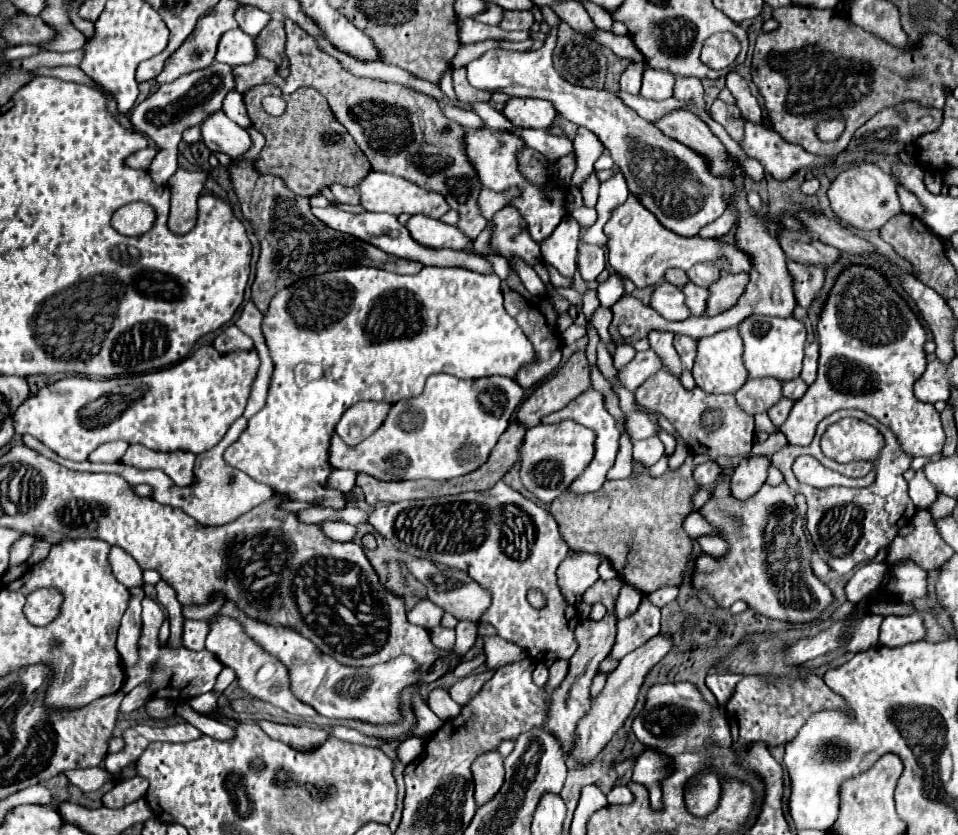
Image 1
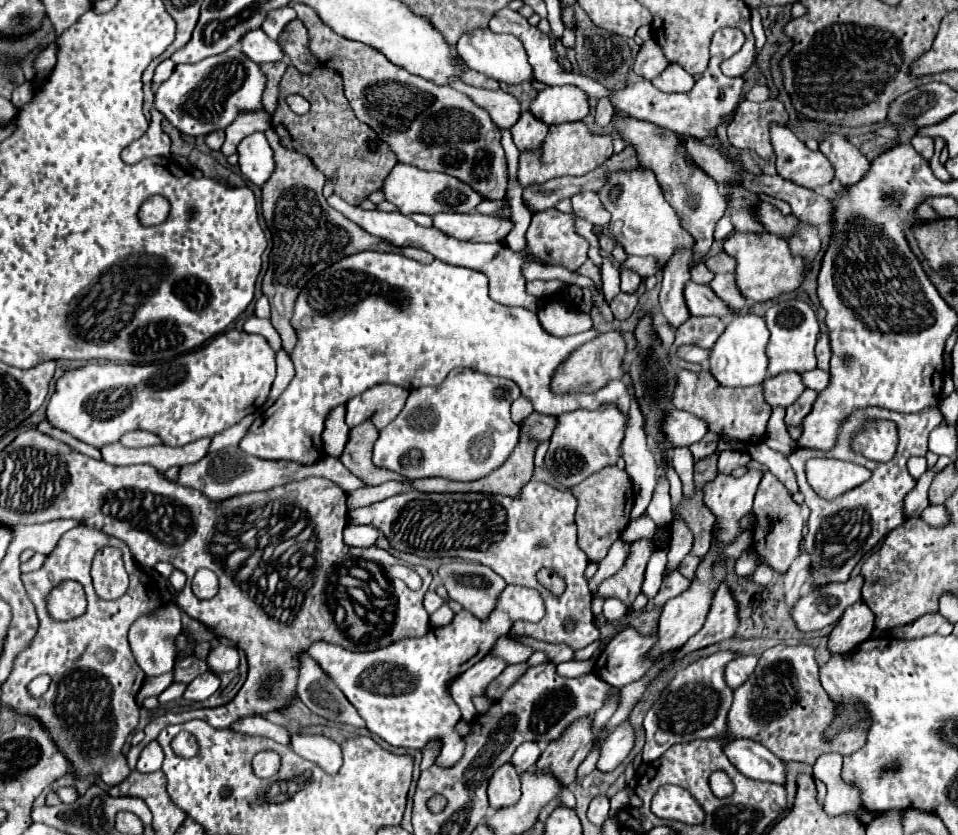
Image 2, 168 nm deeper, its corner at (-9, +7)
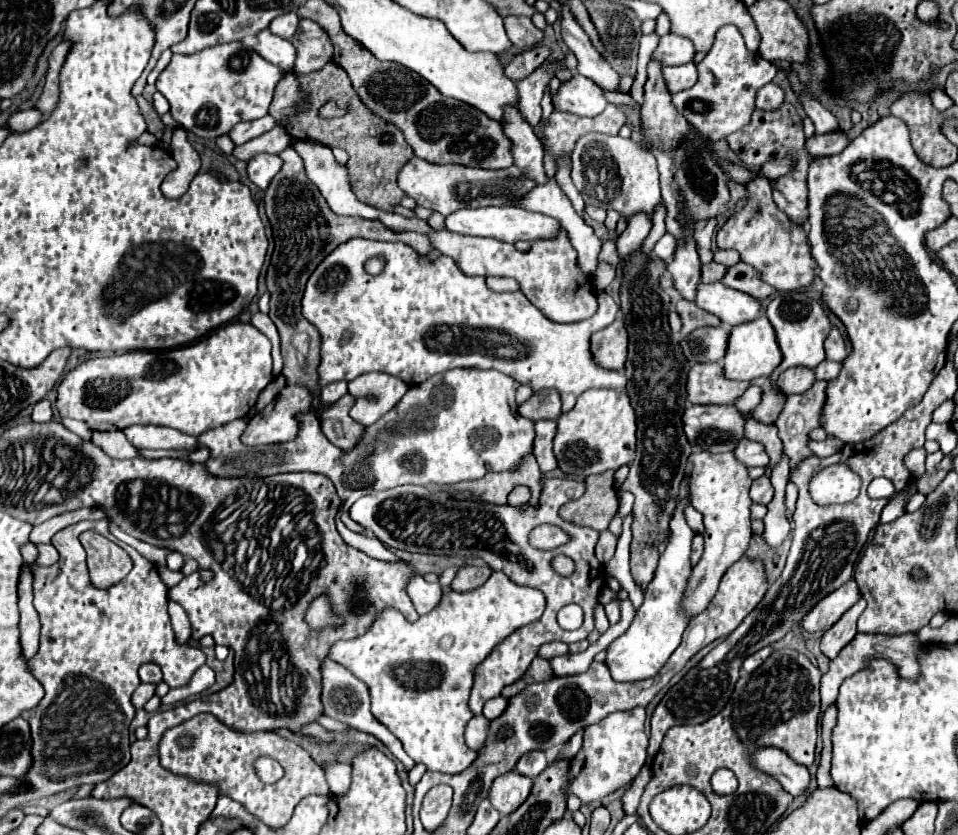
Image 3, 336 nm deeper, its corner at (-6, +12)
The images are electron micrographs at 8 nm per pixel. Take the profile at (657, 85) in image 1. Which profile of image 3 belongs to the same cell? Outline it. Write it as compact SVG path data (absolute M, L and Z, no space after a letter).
M686 63L686 65L678 65L678 67L664 67L662 77L666 81L668 91L676 93L676 91L684 91L684 89L692 87L698 79L698 73L696 73L694 63Z

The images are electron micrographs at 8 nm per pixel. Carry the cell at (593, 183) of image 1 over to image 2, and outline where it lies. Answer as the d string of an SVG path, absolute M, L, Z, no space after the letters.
M565 122L557 126L549 126L549 134L543 140L541 150L521 152L519 156L519 182L527 184L543 184L545 180L557 176L583 176L589 170L601 166L613 154L613 138L609 134L595 134L587 130L585 122Z

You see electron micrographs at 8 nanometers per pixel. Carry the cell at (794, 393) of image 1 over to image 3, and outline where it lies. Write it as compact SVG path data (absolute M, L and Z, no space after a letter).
M822 361L816 369L814 369L814 375L816 379L824 379L824 381L830 381L834 379L838 373L840 373L840 367L842 363L834 363L834 361Z

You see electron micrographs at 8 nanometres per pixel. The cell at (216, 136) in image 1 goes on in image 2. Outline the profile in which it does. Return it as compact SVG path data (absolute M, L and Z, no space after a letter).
M251 134L239 144L241 172L257 186L263 186L275 172L273 150L263 134Z

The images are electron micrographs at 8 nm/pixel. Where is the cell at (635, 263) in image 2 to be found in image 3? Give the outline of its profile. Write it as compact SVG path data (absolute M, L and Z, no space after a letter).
M666 233L666 235L664 235L664 237L654 245L652 255L654 255L654 257L658 257L658 259L662 259L664 263L670 263L670 259L674 257L674 243L676 243L674 235Z

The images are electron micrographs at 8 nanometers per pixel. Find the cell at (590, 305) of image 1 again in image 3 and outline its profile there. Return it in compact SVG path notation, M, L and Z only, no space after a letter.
M546 65L546 67L538 67L532 75L528 75L526 79L518 81L518 111L522 113L524 121L532 127L536 127L540 123L540 101L542 101L542 93L550 81L550 77L554 75L554 69L558 65Z

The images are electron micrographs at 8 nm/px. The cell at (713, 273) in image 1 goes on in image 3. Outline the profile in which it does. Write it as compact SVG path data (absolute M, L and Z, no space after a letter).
M718 249L718 251L714 253L714 261L716 261L716 263L722 263L722 265L726 265L726 267L732 267L734 263L740 261L740 255L738 255L738 251L734 251L734 249L728 249L728 251Z

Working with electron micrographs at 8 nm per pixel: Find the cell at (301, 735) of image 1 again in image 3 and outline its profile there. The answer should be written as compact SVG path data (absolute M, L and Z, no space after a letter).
M326 763L324 765L324 773L326 773L326 781L330 785L330 791L334 793L342 793L346 791L346 787L350 787L350 765L348 763Z

